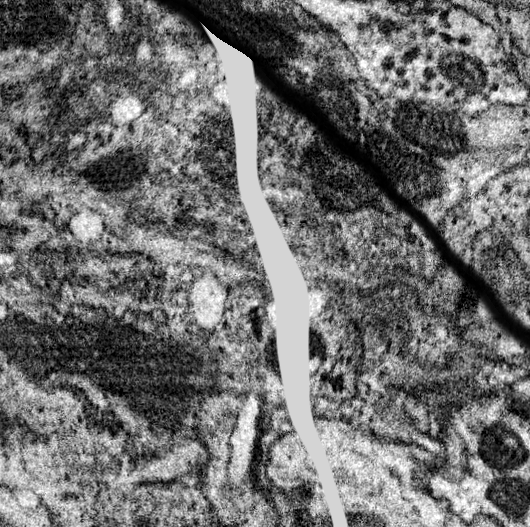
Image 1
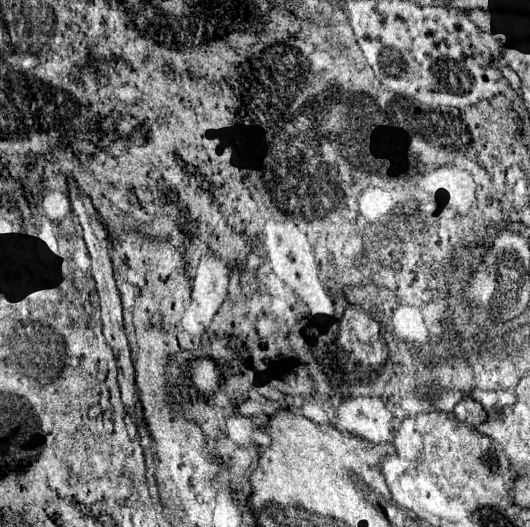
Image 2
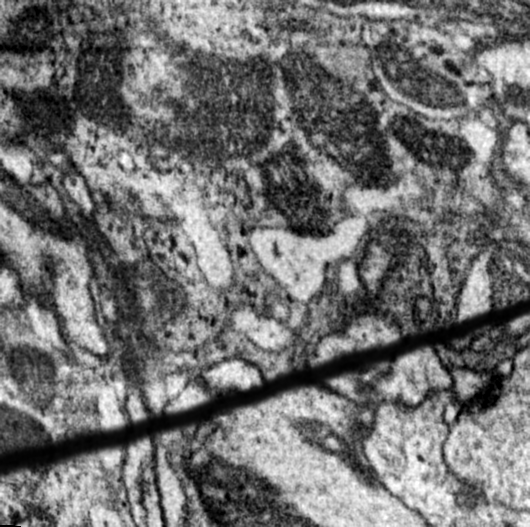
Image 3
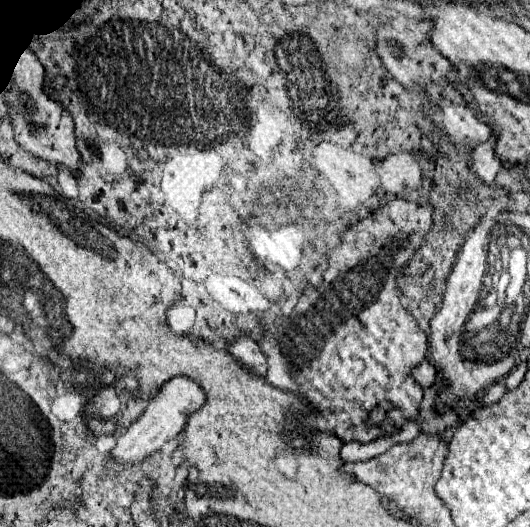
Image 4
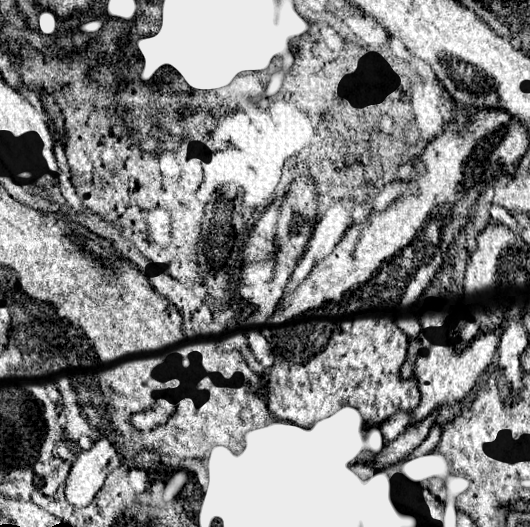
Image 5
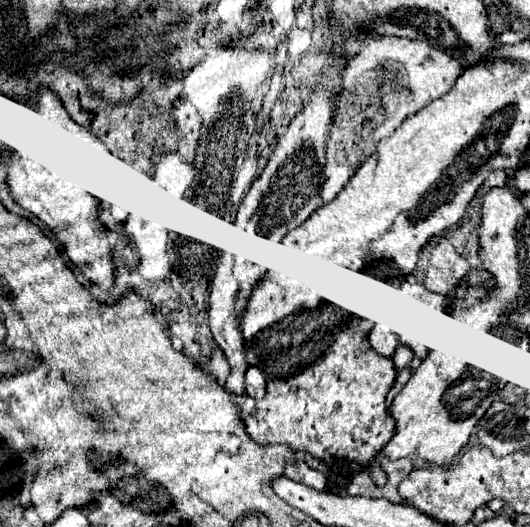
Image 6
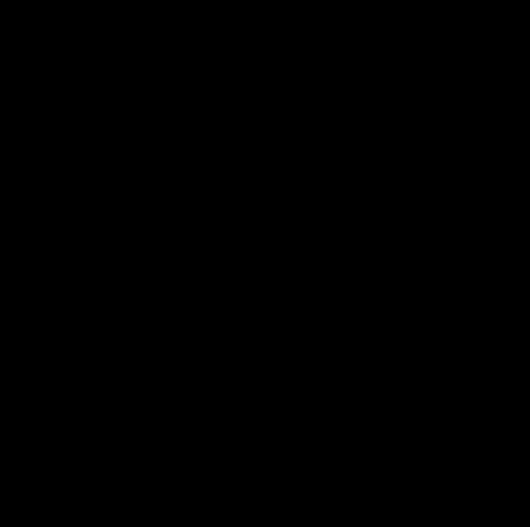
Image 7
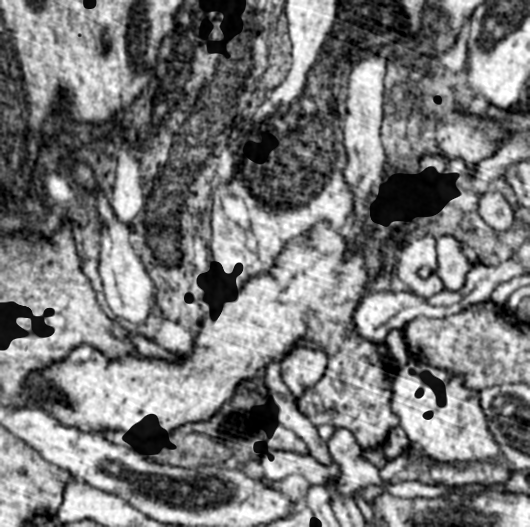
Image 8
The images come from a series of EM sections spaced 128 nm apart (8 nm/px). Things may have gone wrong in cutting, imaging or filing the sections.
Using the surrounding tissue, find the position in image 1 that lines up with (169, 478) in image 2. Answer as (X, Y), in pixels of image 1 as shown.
(165, 475)

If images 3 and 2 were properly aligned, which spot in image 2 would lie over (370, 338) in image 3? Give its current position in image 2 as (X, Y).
(357, 313)

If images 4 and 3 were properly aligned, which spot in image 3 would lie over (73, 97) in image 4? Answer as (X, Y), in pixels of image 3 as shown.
(76, 106)

